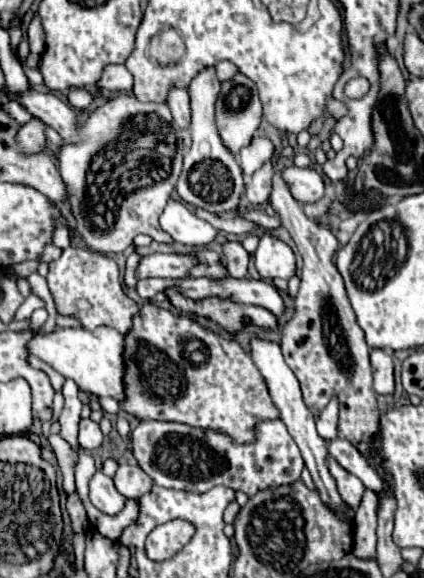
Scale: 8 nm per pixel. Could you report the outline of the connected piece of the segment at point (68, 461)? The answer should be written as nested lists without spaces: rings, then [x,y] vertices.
[[[51,434],[49,436],[49,444],[57,456],[57,464],[59,470],[63,474],[63,490],[65,494],[73,494],[75,492],[75,478],[73,478],[73,466],[75,466],[75,452],[73,448],[59,436],[59,434]]]

